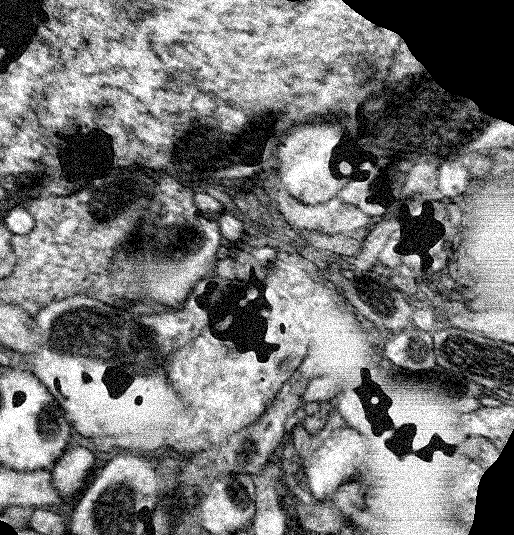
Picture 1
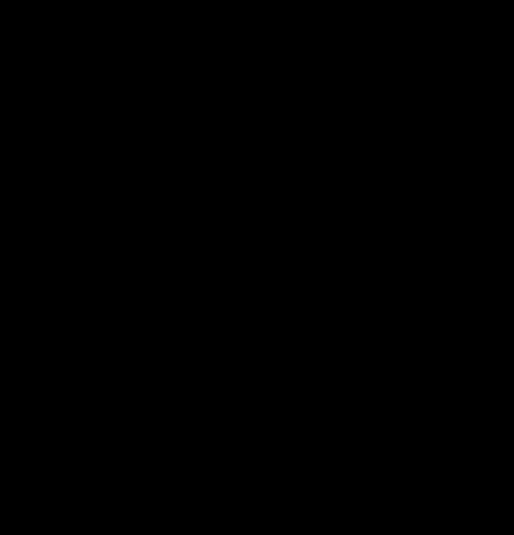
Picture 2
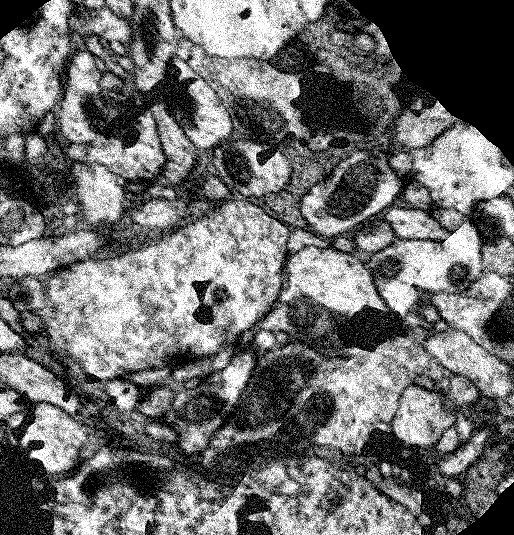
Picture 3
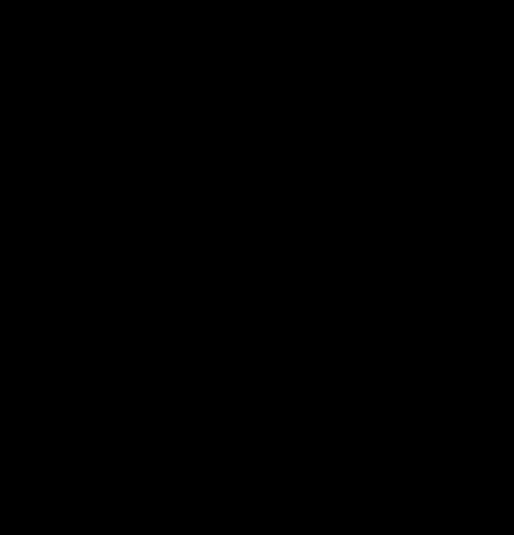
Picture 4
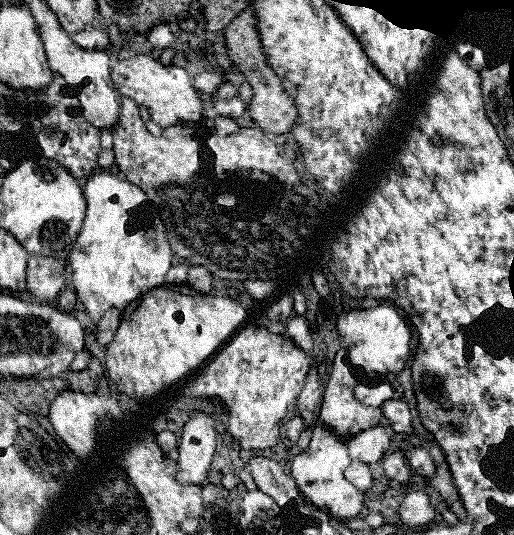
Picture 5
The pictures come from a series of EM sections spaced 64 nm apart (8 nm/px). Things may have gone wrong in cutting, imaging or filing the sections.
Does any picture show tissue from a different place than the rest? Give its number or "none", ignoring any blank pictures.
none

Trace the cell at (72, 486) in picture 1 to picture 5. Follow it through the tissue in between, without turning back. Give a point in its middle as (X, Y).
(46, 278)

